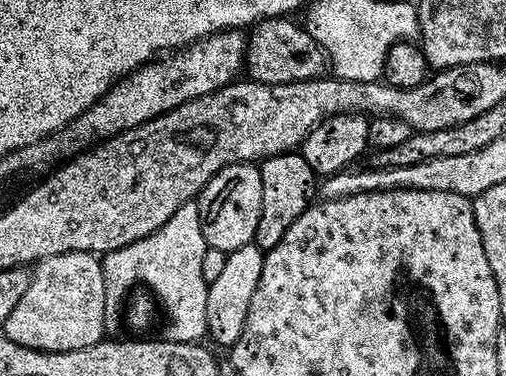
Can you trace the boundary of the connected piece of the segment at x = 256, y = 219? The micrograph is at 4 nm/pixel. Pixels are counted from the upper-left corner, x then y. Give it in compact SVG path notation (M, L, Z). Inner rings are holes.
M235 164L215 177L210 194L218 198L218 210L213 220L206 224L208 246L219 252L237 252L253 243L264 213L264 187L259 167L254 164Z

